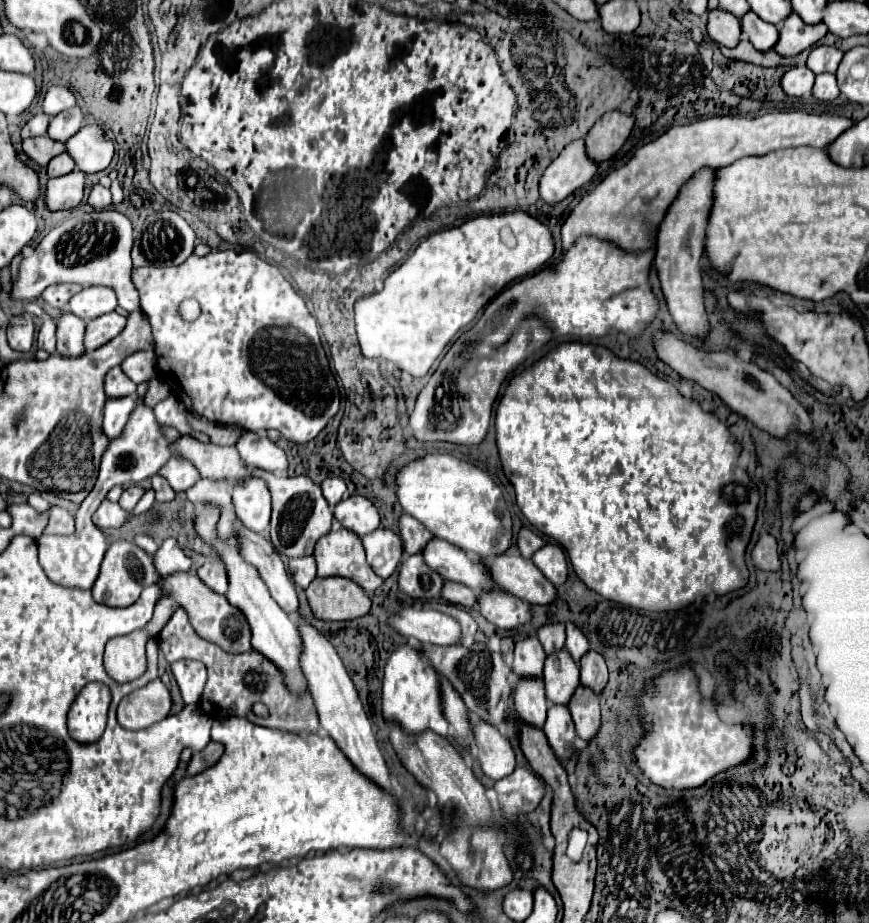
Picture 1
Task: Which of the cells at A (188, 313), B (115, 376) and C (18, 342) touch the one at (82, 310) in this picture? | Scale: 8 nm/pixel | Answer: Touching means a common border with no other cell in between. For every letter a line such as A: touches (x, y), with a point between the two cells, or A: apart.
A: apart
B: apart
C: apart

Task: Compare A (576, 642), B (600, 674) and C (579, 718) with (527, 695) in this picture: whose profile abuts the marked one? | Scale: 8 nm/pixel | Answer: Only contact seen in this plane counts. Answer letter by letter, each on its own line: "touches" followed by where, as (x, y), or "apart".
A: apart
B: apart
C: apart

